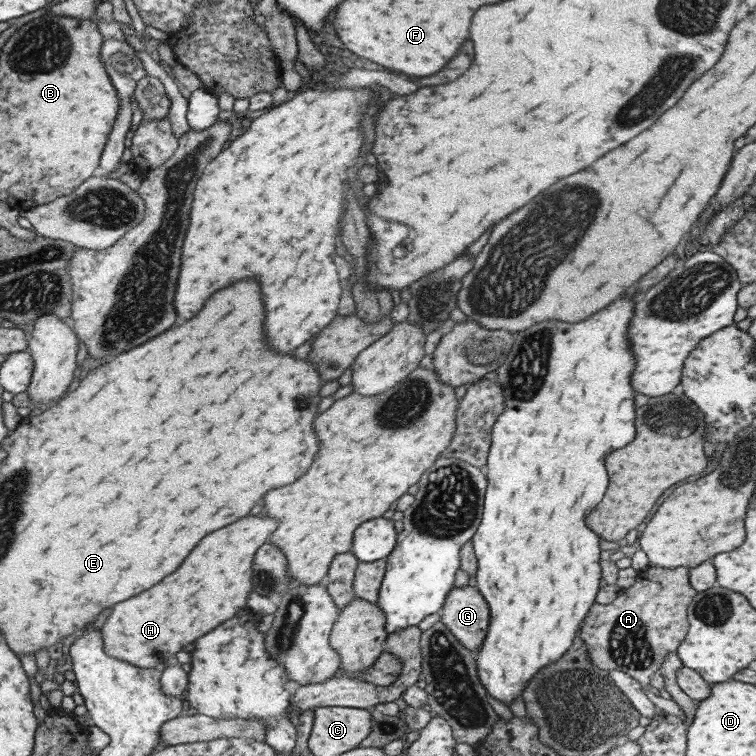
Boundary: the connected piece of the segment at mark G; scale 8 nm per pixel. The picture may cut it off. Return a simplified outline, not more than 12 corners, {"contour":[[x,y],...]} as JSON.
{"contour":[[467,585],[446,597],[441,622],[476,653],[488,633],[485,598]]}

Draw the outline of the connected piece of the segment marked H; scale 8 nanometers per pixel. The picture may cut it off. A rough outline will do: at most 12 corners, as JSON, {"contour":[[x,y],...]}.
{"contour":[[276,526],[208,534],[174,574],[112,608],[104,652],[154,668],[230,620]]}

